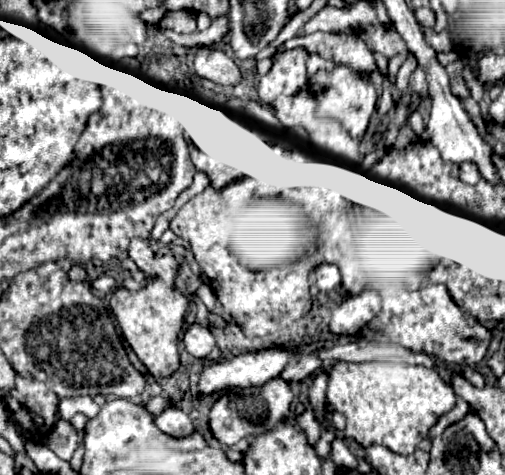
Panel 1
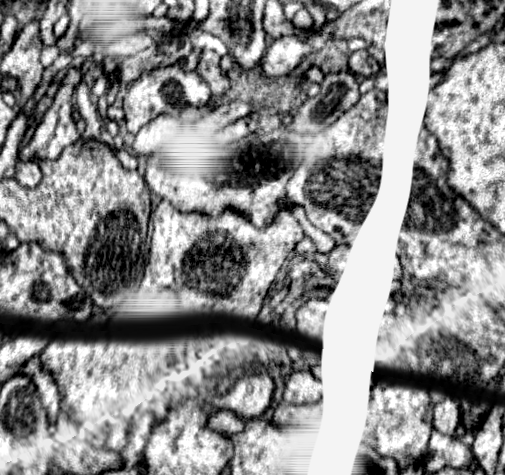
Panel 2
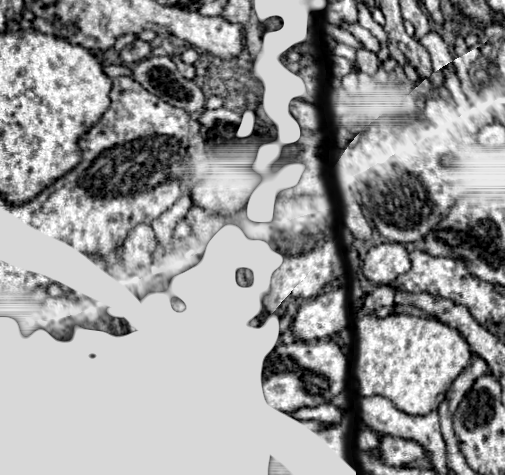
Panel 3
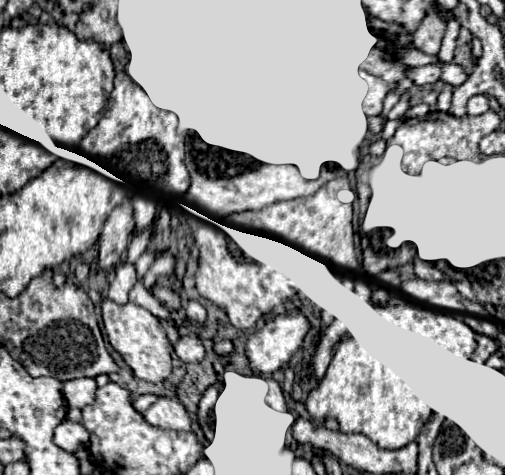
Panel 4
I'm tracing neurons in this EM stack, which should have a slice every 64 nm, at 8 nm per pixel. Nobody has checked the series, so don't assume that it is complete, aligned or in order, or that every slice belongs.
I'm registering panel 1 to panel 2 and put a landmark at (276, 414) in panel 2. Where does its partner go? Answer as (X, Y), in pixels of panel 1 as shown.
(199, 444)

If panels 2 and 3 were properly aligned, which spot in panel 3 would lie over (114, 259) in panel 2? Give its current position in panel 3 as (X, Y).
(399, 200)

